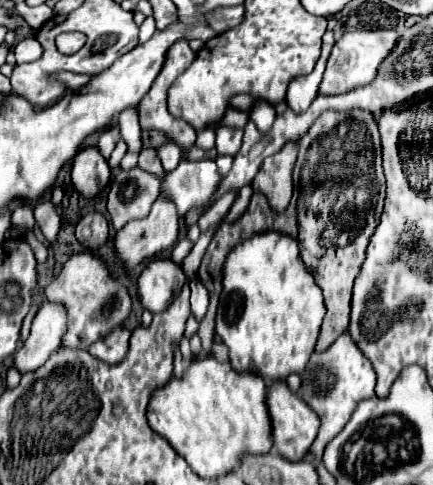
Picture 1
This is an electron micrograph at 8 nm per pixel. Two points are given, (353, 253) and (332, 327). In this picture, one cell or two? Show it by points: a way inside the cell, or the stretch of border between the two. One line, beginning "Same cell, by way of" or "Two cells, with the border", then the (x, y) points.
Same cell, by way of (333, 289)

